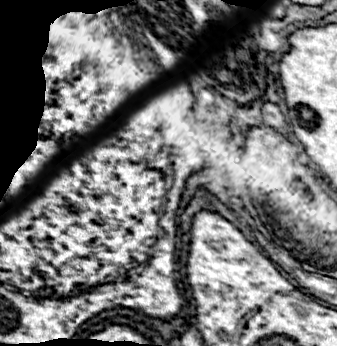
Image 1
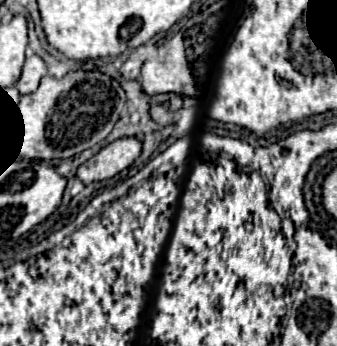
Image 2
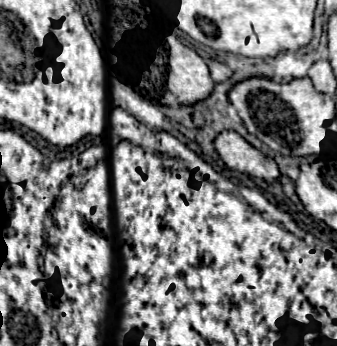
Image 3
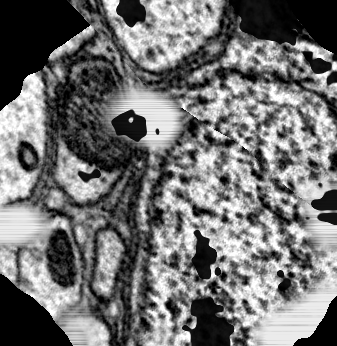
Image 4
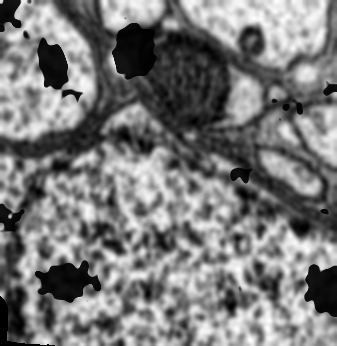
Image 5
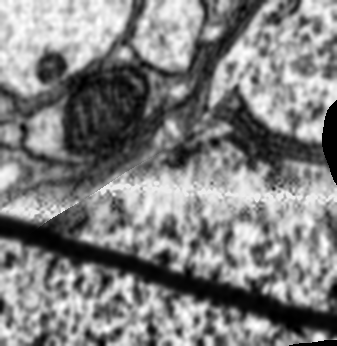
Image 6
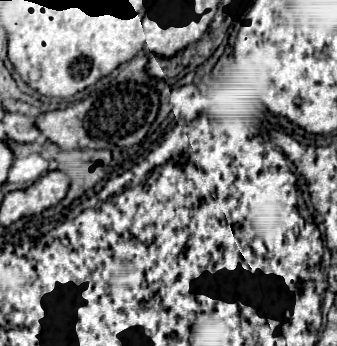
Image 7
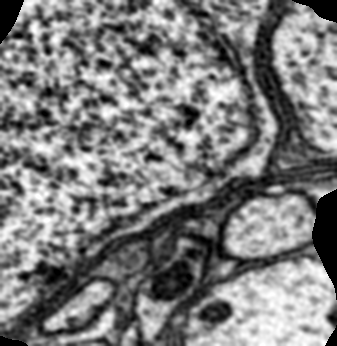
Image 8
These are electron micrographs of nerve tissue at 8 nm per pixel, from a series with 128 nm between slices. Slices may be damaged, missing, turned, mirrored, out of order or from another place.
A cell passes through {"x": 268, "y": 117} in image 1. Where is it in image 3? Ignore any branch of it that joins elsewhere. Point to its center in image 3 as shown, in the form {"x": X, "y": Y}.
{"x": 219, "y": 71}

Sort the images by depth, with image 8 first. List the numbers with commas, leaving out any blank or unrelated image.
8, 7, 6, 5, 4, 3, 2, 1

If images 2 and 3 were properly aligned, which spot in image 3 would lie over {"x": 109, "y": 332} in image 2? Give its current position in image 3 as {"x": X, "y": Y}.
{"x": 231, "y": 324}

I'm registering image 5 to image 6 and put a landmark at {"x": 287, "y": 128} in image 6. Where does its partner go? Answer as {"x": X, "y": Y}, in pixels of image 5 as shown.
{"x": 48, "y": 125}

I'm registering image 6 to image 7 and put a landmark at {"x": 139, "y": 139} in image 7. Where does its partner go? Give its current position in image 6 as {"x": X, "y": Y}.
{"x": 103, "y": 151}

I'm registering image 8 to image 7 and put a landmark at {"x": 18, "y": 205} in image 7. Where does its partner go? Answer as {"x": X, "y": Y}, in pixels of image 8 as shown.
{"x": 73, "y": 312}

